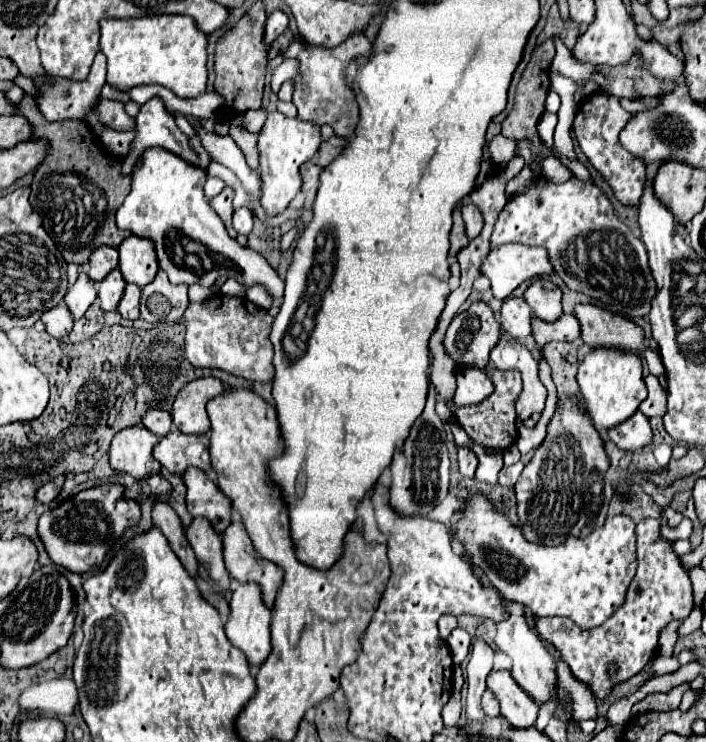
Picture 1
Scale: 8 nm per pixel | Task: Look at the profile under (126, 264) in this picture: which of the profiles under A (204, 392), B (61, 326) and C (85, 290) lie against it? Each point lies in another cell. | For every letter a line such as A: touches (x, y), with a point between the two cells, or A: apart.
A: apart
B: apart
C: apart

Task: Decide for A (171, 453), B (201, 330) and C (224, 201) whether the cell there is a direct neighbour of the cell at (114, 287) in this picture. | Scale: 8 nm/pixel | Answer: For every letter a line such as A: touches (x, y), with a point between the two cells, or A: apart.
A: apart
B: apart
C: apart

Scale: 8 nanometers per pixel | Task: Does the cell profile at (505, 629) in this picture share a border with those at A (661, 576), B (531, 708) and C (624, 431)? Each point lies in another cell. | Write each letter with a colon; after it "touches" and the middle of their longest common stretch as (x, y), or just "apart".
A: touches (536, 633)
B: touches (524, 691)
C: apart

